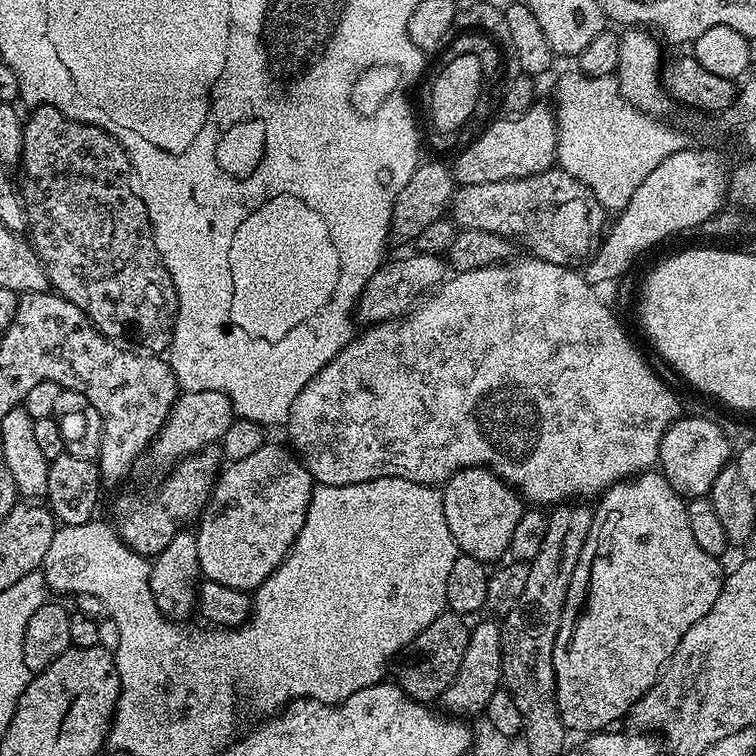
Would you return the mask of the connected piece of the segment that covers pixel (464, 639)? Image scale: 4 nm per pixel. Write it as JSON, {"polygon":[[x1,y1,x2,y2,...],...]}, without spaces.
{"polygon":[[446,610,434,618,434,622,430,622,430,626,426,626,426,630,417,634,407,648,399,653,395,661,394,682,410,698,421,702,439,701,462,666,462,658,468,649,469,631,465,617,457,616,454,612]]}

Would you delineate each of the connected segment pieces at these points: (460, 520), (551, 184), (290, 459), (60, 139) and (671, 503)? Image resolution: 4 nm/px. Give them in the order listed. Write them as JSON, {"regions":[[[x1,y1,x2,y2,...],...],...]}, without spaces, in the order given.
{"regions":[[[464,468,460,472,455,472,449,480,444,481,442,495,446,526,450,526,450,534,454,538,457,549,463,555,473,556,485,562,493,562,492,560,508,552,510,538,514,535,514,526,518,526,518,518,522,518,526,510,525,501,512,485,500,480,486,468]],[[559,166,522,178,457,187,450,216,460,228,498,234,513,245,529,248,533,257,555,264,591,257,600,247,606,231,606,209,586,185]],[[266,442,254,450,254,454,231,461,216,477,216,484,209,492,208,502,194,528,203,579,222,582,222,586,251,593,262,582,266,582,266,578,270,578,270,574,274,574,276,567,287,558,292,543,306,522,314,481,304,463,285,448]],[[41,104,29,112,20,159,24,185,19,185,18,191,28,213,26,232,46,270,51,291,74,302,109,340,120,342,123,336,129,336,140,343,137,345,141,349,163,353,172,342,172,327,176,325,176,291,152,236,146,206,134,187,128,153,110,134,70,118,62,110,54,110,54,106]],[[649,470,631,477,619,484,612,485,599,497,600,509,596,508,592,517,589,536,582,546,581,557,574,568,573,577,570,580,569,593,566,594,565,608,562,610,561,624,558,626,556,641,553,646,553,670,556,675,556,706,562,723,569,733,595,734,613,727,615,720,620,720,629,715,632,707,644,697,654,686,654,682,660,677,660,671,664,669,668,659,674,654,678,642,698,622,698,618,705,616,714,606,718,594,724,588,726,568,720,565,721,561,715,556,706,554,702,546,694,539,694,533,690,531,690,518,685,497,678,495,674,486,664,477,659,470]]]}

